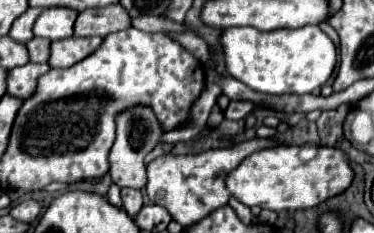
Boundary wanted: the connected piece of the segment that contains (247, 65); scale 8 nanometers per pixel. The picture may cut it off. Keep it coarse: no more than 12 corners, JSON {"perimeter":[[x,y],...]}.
{"perimeter":[[317,26],[227,28],[229,76],[265,94],[329,80],[335,44]]}

